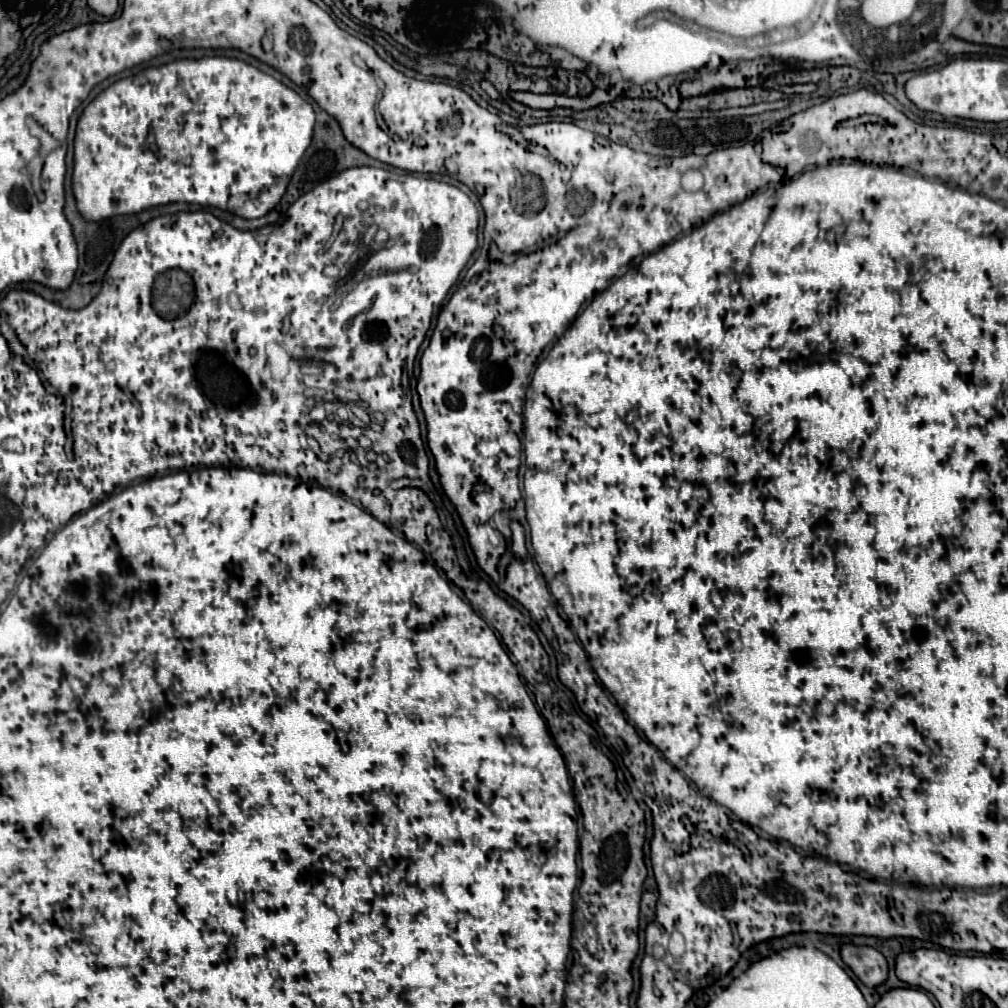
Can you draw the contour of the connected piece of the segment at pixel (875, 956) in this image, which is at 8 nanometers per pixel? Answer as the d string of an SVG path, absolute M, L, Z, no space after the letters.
M843 945L841 959L867 987L877 987L877 985L885 983L889 977L887 959L873 947Z

